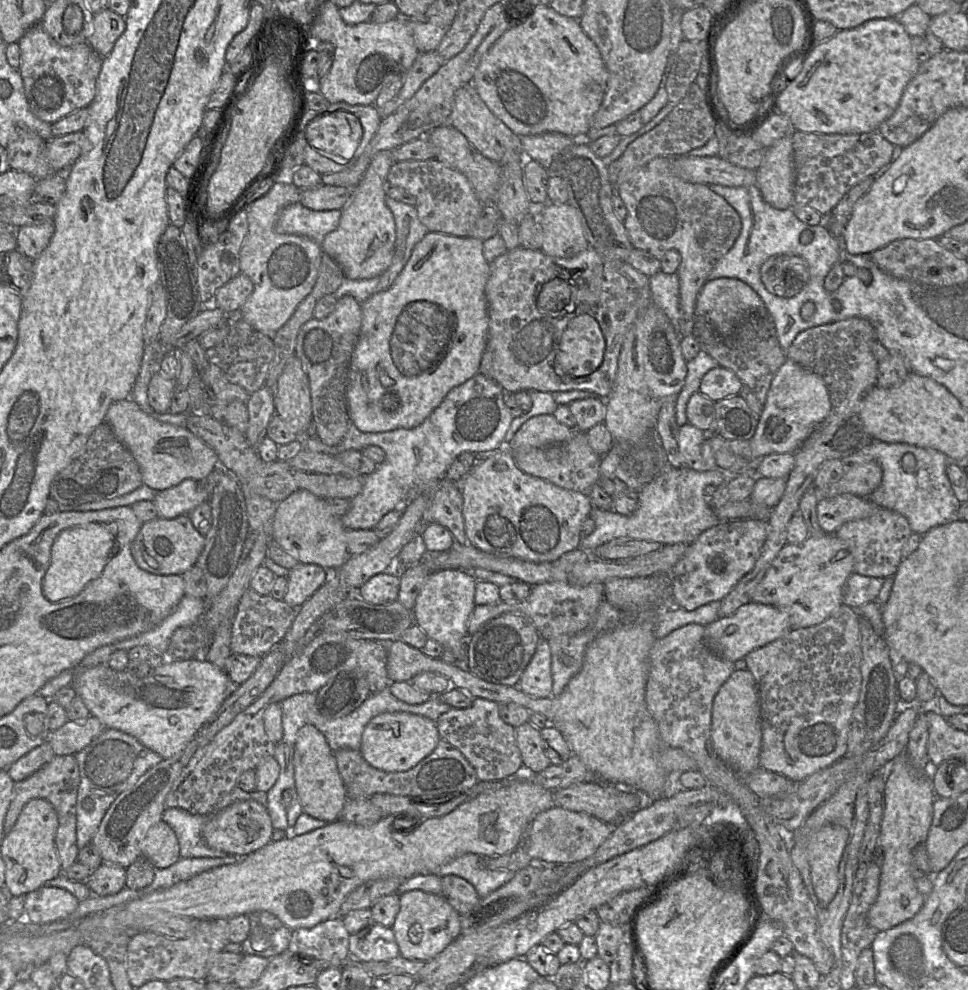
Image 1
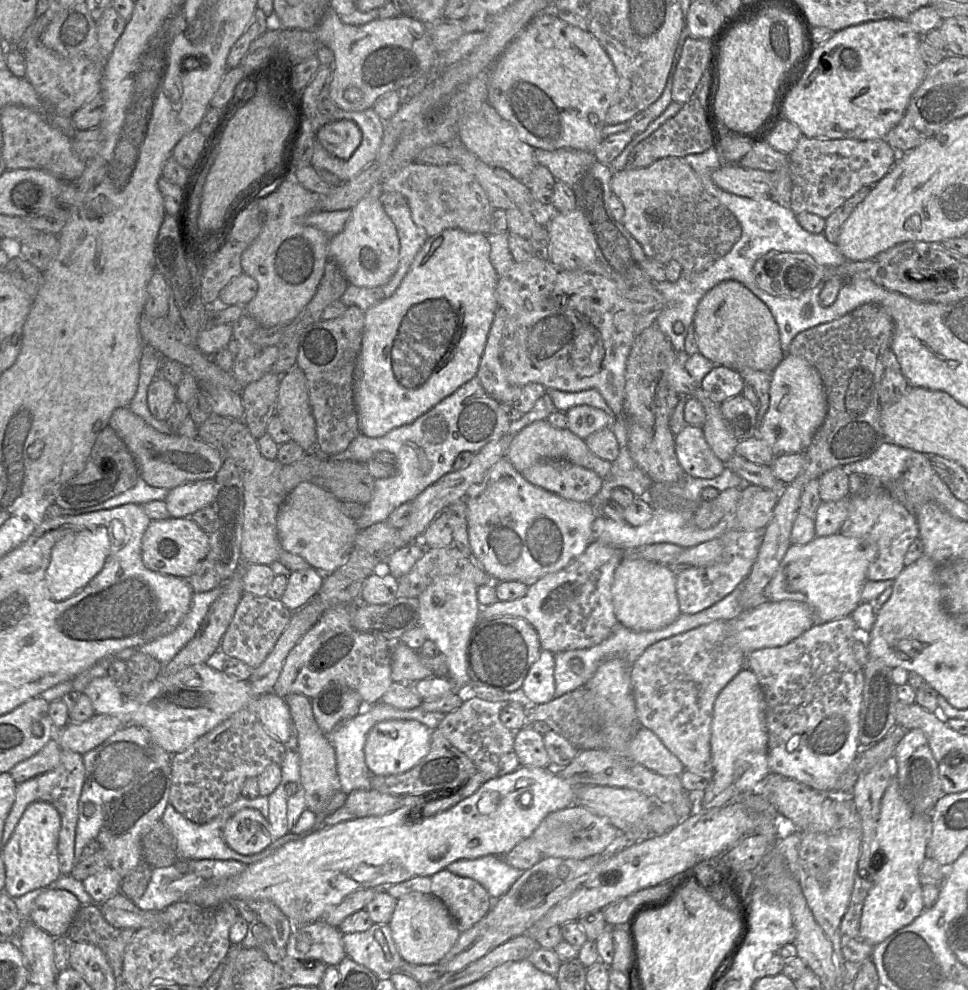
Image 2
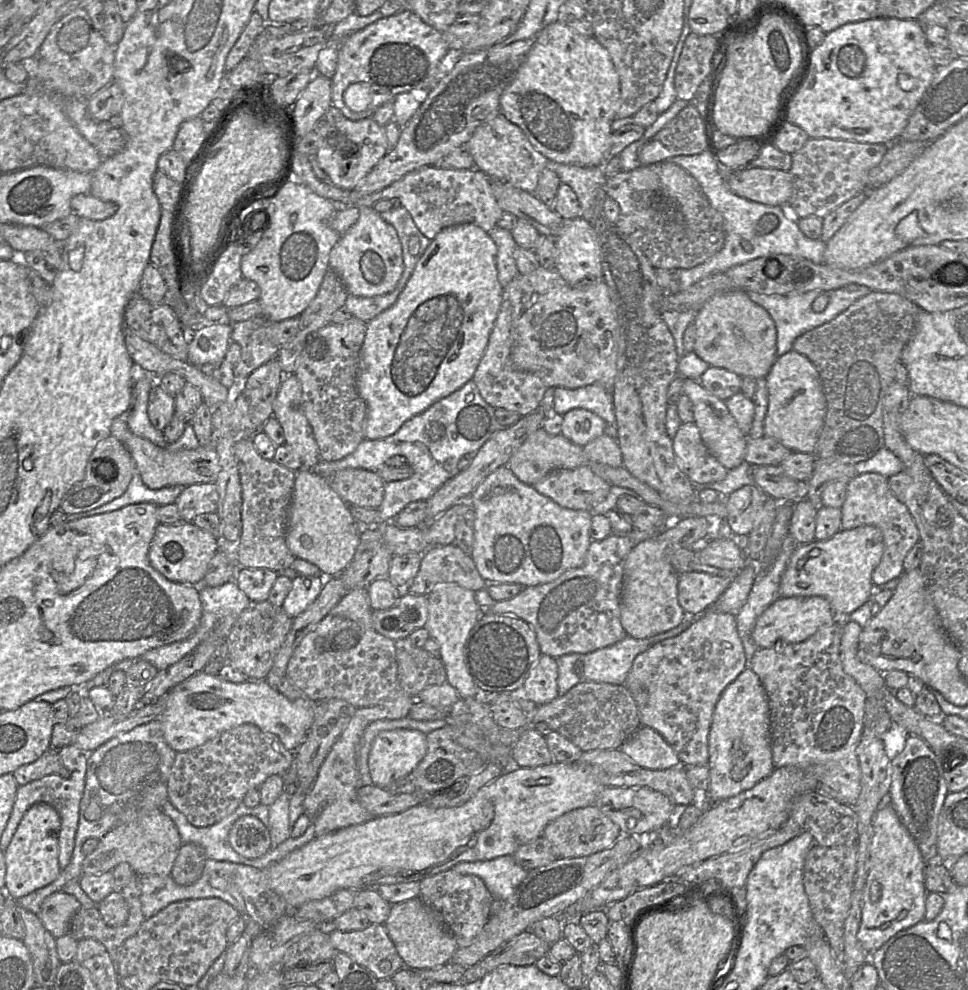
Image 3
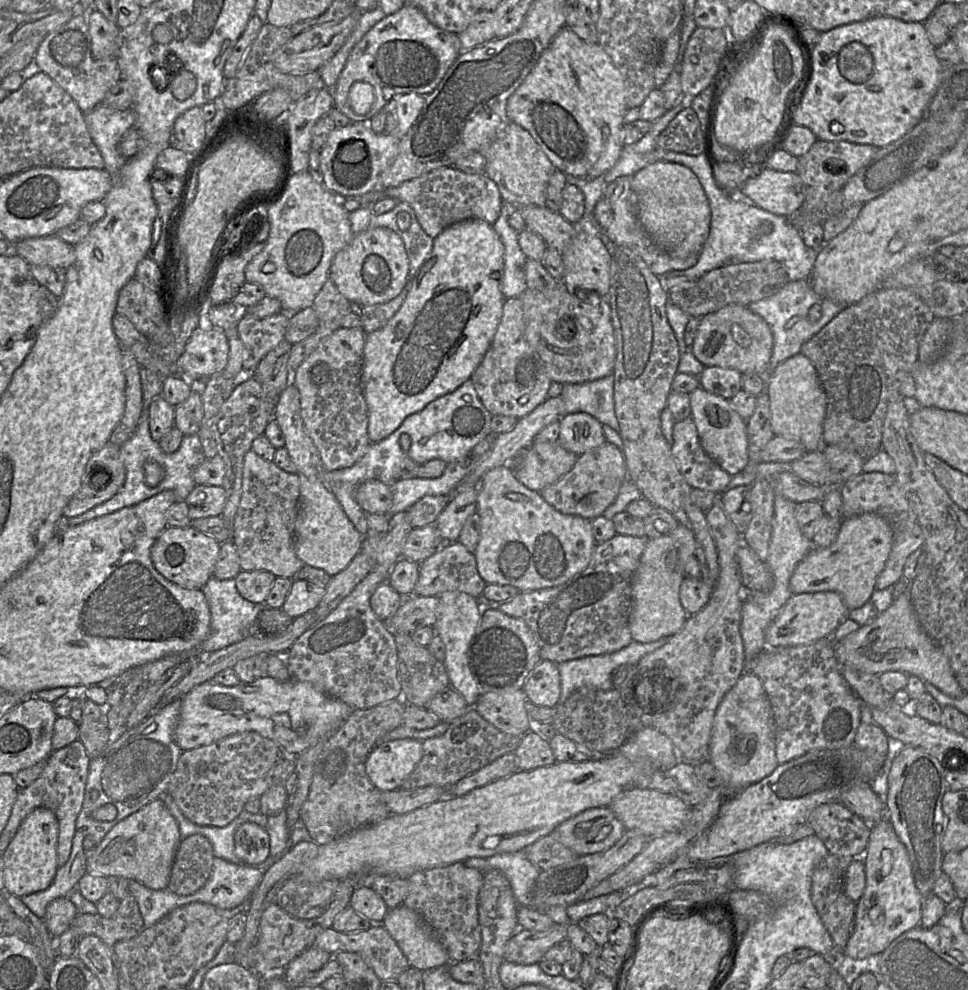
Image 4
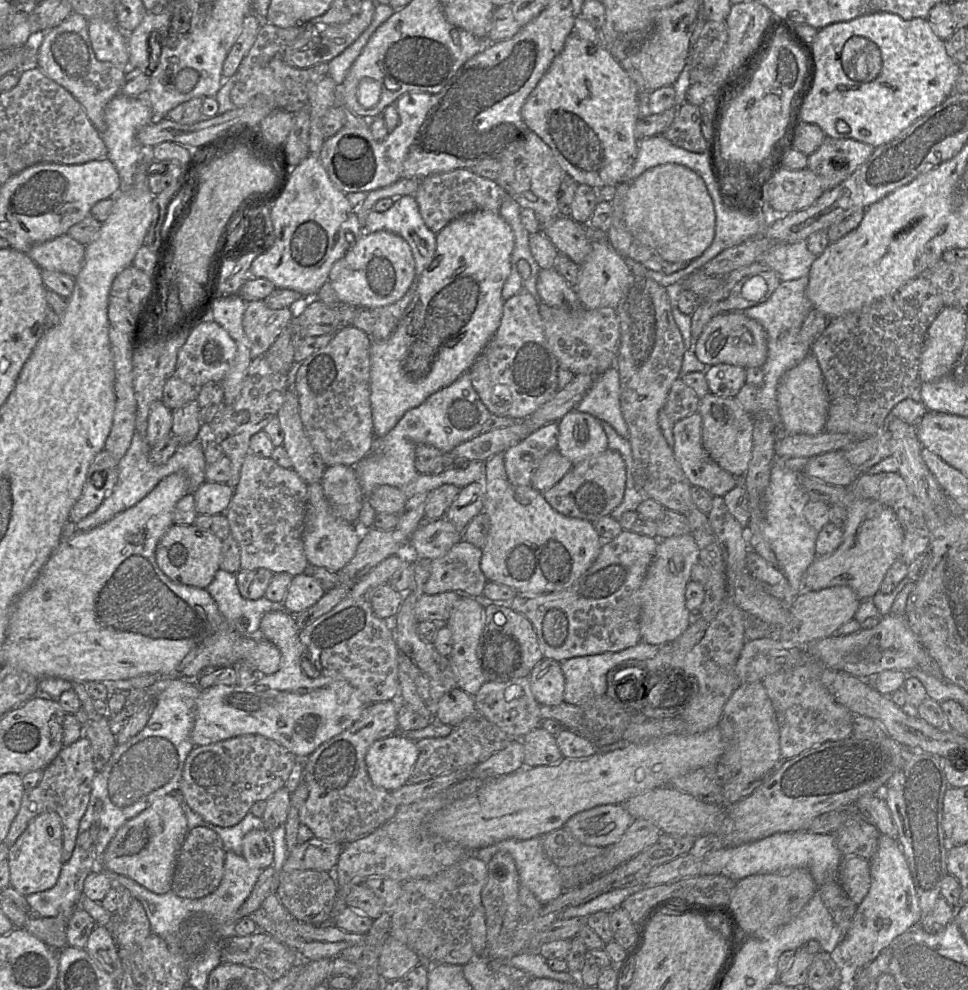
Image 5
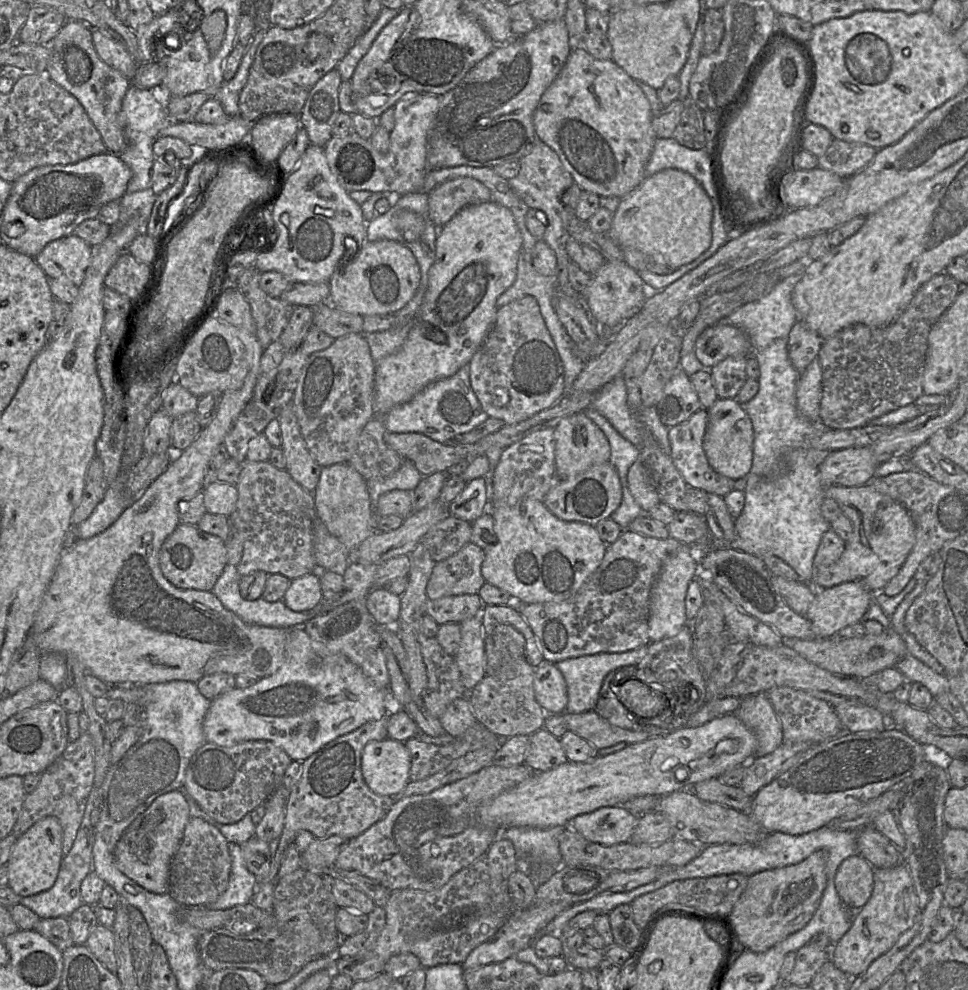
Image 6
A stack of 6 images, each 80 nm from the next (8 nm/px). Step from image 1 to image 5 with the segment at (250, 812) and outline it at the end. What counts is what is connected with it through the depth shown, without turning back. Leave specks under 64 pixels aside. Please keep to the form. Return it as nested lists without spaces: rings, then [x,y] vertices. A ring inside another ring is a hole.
[[[252,830],[242,841],[242,853],[246,862],[253,868],[265,870],[273,864],[273,841],[266,830]]]

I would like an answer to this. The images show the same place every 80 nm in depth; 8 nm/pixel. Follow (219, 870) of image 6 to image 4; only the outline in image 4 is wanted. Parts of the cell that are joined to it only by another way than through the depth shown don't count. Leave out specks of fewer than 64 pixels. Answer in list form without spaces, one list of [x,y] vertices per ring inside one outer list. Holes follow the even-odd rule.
[[[194,834],[182,838],[167,888],[178,895],[194,894],[211,876],[214,857],[213,847],[206,837]]]

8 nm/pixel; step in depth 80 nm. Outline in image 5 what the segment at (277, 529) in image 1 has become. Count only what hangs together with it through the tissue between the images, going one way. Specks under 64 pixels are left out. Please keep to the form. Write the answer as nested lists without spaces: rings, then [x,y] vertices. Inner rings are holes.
[[[320,482],[308,485],[308,506],[303,534],[304,552],[309,565],[339,573],[354,557],[362,532],[355,525],[339,518],[325,497]]]

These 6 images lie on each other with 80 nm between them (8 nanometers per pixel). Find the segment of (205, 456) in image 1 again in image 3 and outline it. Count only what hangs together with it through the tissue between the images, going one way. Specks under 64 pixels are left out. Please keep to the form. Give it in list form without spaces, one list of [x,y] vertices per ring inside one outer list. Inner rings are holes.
[[[126,416],[114,419],[111,435],[117,438],[130,452],[136,469],[150,489],[165,486],[189,486],[198,483],[215,483],[220,472],[219,457],[212,446],[200,446],[193,450],[170,451],[159,447],[148,439],[135,435],[129,428]]]

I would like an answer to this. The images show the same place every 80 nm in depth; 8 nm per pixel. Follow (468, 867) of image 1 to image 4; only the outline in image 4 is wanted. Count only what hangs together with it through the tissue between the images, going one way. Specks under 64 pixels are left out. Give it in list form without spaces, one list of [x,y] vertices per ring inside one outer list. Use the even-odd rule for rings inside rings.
[[[523,850],[485,858],[469,858],[463,863],[467,867],[476,868],[484,873],[490,870],[500,871],[509,881],[518,905],[532,905],[531,890],[540,870],[527,859]]]

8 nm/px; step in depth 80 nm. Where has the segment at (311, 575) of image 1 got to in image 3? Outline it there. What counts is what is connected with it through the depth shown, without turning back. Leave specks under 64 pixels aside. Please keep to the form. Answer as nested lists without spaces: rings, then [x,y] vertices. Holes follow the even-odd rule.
[[[299,575],[292,580],[292,587],[282,605],[283,611],[291,618],[304,612],[320,595],[325,577]]]

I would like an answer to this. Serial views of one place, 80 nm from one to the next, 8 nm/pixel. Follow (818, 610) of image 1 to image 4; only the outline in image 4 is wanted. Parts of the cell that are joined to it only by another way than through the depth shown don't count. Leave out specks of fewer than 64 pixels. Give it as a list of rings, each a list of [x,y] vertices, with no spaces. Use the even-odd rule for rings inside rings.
[[[874,513],[843,518],[835,542],[827,548],[812,545],[796,566],[789,587],[793,594],[832,591],[841,595],[849,610],[871,599],[878,575],[882,572],[892,547],[893,531],[887,520]]]

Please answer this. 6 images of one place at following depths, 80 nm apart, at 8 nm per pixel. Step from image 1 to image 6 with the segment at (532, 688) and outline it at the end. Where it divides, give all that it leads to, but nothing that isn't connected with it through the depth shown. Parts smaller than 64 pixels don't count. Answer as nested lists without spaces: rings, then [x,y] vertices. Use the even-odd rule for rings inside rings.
[[[545,661],[534,669],[534,692],[547,714],[562,714],[568,704],[565,678],[555,663]]]

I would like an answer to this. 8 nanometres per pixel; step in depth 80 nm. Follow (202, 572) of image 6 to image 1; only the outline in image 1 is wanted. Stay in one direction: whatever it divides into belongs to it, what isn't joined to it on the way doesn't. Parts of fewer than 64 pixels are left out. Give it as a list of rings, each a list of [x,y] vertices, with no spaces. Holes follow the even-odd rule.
[[[189,515],[174,519],[158,517],[142,524],[134,539],[131,552],[137,565],[150,573],[159,575],[183,575],[192,568],[205,546],[205,536],[193,526]]]

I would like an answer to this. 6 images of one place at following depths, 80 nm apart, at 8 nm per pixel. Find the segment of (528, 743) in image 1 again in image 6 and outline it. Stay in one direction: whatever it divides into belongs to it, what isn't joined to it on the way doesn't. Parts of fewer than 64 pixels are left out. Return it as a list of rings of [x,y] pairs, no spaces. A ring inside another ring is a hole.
[[[544,727],[530,735],[525,764],[534,771],[547,771],[569,761],[560,739]]]

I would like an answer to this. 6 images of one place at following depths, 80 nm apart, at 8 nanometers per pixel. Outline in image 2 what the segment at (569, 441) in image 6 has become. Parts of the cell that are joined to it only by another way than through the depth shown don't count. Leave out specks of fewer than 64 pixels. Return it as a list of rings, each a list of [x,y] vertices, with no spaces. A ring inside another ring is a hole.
[[[585,404],[573,406],[566,416],[567,428],[583,440],[596,431],[611,427],[615,418],[602,409]]]

